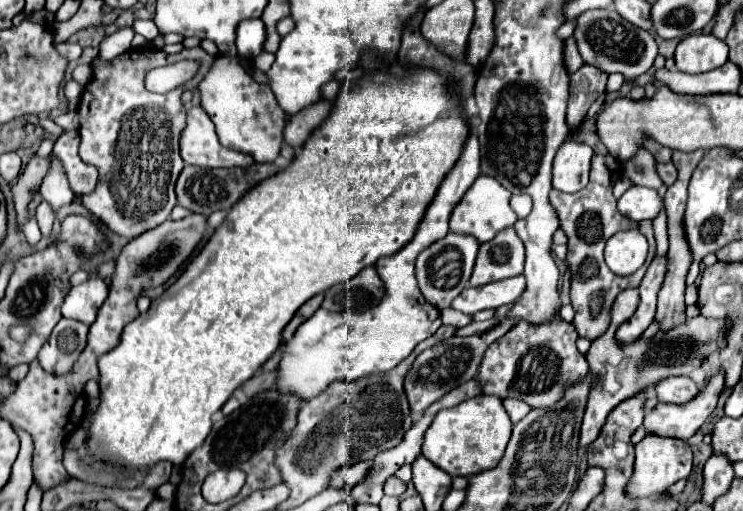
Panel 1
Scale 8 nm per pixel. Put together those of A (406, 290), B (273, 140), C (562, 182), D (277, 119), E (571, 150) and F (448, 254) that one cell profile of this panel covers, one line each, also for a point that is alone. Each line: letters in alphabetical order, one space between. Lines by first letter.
A
B D
C E
F

